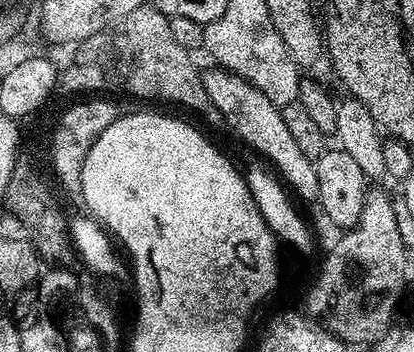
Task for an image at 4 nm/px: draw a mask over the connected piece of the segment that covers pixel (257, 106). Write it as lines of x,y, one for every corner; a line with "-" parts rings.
223,68
211,69
203,71
202,74
204,91
211,109
218,111
223,121
225,123
228,121
232,125
233,132
246,145
253,146
262,157
269,158
280,169
279,177
292,190
296,189
297,199
298,197
315,199
318,192
316,163
313,159
302,156
297,142
290,137
290,132
286,129
286,120
282,120
280,107
274,105
265,94
258,92
258,88
254,88
246,79
240,78
237,74
232,74

